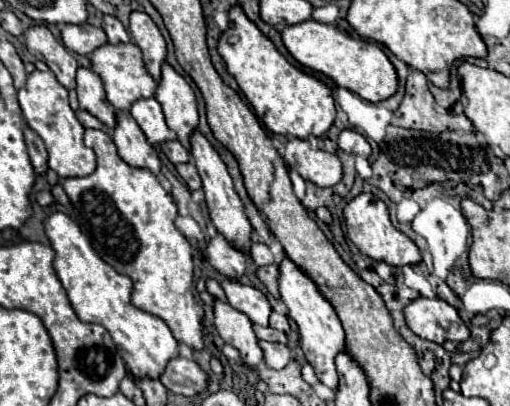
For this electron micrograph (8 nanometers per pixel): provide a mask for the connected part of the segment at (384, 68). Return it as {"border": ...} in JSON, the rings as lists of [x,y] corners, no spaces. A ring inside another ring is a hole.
{"border":[[[304,20],[300,24],[286,26],[282,30],[282,42],[298,64],[332,78],[338,86],[356,92],[364,100],[382,102],[390,98],[398,88],[396,70],[378,44],[362,38],[352,38],[330,24]]]}

